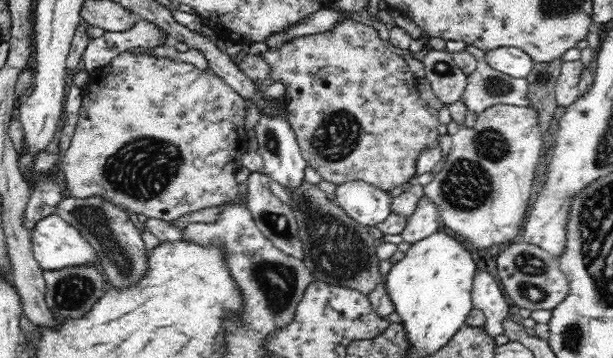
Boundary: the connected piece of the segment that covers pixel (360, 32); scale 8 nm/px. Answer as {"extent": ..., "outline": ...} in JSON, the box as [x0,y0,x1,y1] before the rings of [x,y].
{"extent":[262,19,441,191],"outline":[[[343,19],[343,22],[339,22],[329,32],[294,39],[285,45],[281,45],[277,52],[267,51],[262,55],[263,60],[271,67],[270,78],[274,82],[281,82],[285,85],[285,95],[281,101],[287,104],[284,112],[293,132],[296,134],[303,159],[306,160],[307,166],[313,167],[319,173],[322,180],[328,180],[337,186],[345,182],[361,180],[373,185],[375,188],[388,191],[406,182],[413,182],[417,176],[416,164],[419,154],[423,149],[437,146],[440,136],[437,127],[441,124],[438,117],[439,111],[431,108],[421,99],[414,86],[416,77],[410,72],[404,58],[397,56],[395,52],[391,52],[389,47],[381,40],[380,34],[375,28],[367,26],[367,24],[354,22],[352,19]]]}

